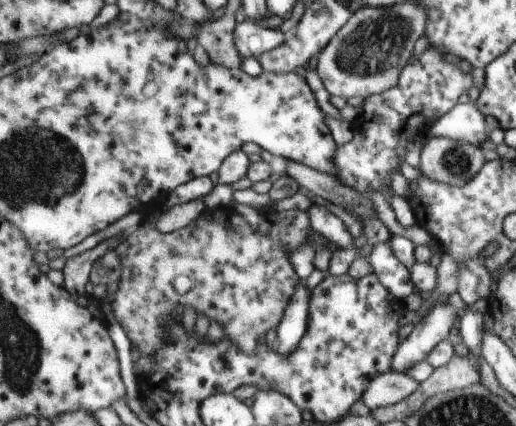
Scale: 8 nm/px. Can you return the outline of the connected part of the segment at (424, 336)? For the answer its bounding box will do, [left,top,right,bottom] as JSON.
[392,292,466,374]

